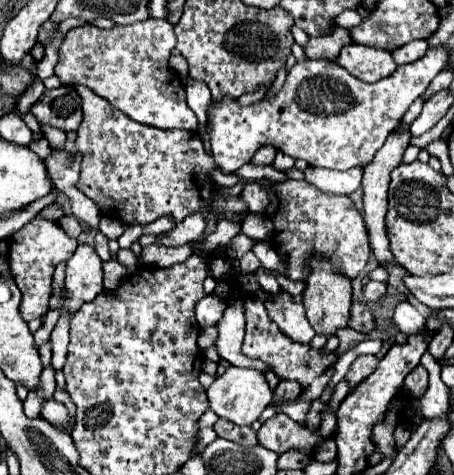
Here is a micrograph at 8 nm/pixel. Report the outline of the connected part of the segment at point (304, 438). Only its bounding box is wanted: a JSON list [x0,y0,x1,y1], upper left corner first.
[258,400,336,454]

